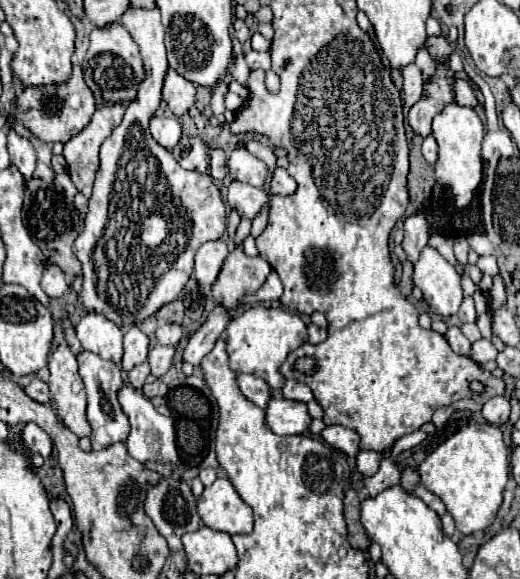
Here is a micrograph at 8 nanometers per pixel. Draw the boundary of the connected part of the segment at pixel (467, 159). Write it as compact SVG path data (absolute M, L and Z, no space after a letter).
M448 104L432 122L432 136L438 142L438 182L450 188L454 204L466 208L472 202L472 192L479 188L483 181L483 161L480 158L480 144L484 138L484 124L474 108Z

